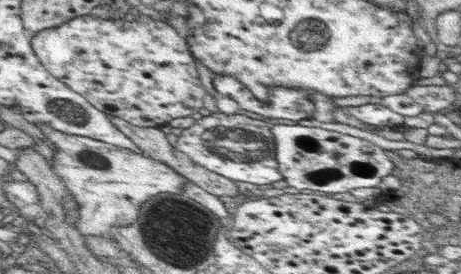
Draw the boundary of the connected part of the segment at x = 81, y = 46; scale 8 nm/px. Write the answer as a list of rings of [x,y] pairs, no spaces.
[[[78,16],[58,27],[36,32],[30,45],[51,76],[63,80],[63,84],[81,94],[108,117],[125,120],[137,127],[152,128],[191,117],[203,107],[206,91],[201,85],[193,56],[183,37],[169,23],[146,16],[133,21]]]

